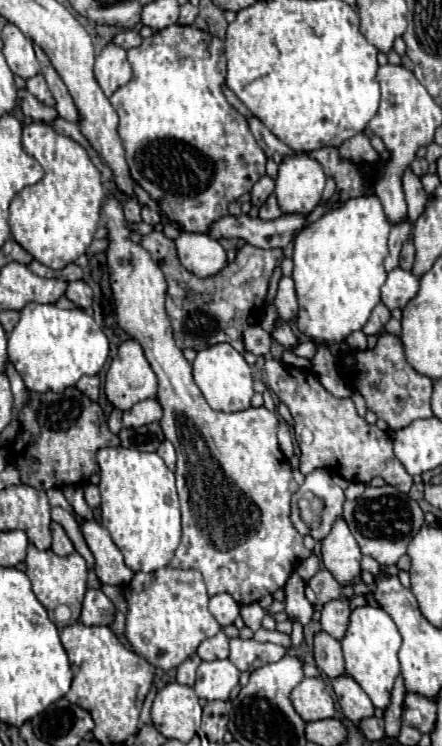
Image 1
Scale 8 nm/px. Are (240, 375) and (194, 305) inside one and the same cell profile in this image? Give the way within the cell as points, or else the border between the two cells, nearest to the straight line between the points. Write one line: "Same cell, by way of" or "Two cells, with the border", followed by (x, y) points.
Two cells, with the border (197, 353), (200, 352), (200, 350), (205, 350), (206, 348), (214, 347), (216, 344), (221, 343), (231, 344), (238, 352), (243, 353)

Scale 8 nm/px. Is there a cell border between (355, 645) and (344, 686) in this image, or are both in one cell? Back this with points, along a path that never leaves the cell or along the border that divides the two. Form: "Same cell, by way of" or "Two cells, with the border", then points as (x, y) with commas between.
Two cells, with the border (345, 673), (351, 676), (360, 685), (360, 688), (366, 692), (375, 709)

